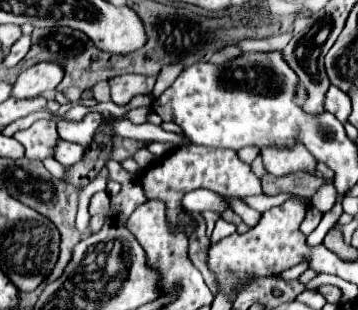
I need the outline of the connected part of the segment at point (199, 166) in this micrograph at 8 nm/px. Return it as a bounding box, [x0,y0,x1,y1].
[138,145,260,237]

